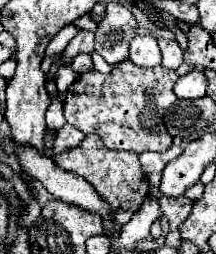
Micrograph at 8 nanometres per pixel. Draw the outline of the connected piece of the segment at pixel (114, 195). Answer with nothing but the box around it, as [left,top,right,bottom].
[53,136,148,212]

